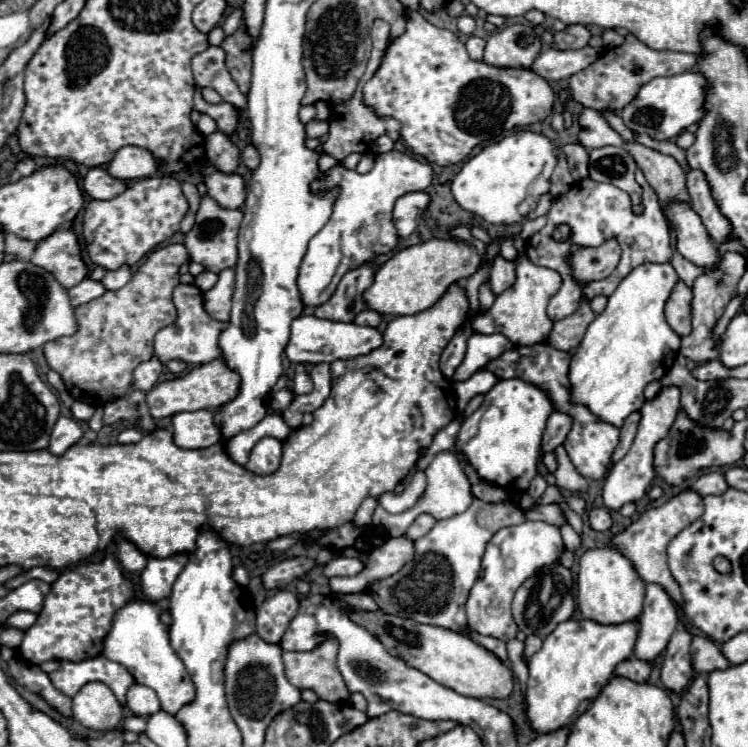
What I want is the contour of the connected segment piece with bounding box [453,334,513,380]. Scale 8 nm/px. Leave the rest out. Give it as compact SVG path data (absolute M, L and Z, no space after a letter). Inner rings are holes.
M471 334L467 340L465 358L459 364L453 380L467 380L481 370L489 358L497 358L509 348L513 348L513 342L503 334Z

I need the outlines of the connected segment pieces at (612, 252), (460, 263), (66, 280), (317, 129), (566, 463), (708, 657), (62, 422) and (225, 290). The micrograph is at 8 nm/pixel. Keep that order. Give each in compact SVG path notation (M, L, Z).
M613 238L605 240L605 244L597 248L577 248L577 244L573 244L569 256L571 276L579 286L585 286L593 280L607 278L617 268L619 260L621 248Z
M433 238L429 242L403 248L377 268L373 284L365 290L367 310L391 316L405 316L427 310L445 294L453 282L469 278L477 270L479 262L481 256L477 250L463 240Z
M59 228L41 240L31 256L31 262L51 272L65 288L73 288L89 274L81 256L77 234L71 228Z
M311 120L309 124L305 124L307 138L321 138L327 134L327 130L329 130L329 124L321 122L321 120Z
M559 446L555 450L555 456L557 456L557 472L555 472L555 478L557 478L557 487L563 490L567 490L571 493L583 493L589 488L589 480L583 478L571 464L567 452L563 446Z
M695 636L691 642L691 656L693 656L693 666L695 672L707 674L711 670L725 670L729 668L729 660L725 660L721 646L713 642L709 636Z
M59 416L53 432L51 432L51 444L49 444L49 450L53 454L63 454L69 446L77 444L83 436L83 430L81 426L73 420L73 418L67 418L67 416Z
M227 268L219 274L219 282L203 294L205 296L205 312L213 320L219 320L219 322L229 320L233 286L235 286L235 272L231 268Z

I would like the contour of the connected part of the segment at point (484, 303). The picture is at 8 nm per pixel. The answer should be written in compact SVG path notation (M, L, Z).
M487 282L481 284L479 286L479 304L481 304L481 308L489 308L493 304L493 300L495 300L495 294L493 294L491 286Z

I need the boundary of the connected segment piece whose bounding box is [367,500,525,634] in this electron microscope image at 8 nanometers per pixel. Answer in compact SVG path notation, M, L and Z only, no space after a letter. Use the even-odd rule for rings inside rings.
M473 500L463 514L439 520L427 536L415 542L415 558L393 576L377 580L377 584L369 584L367 592L375 598L379 608L391 616L469 634L465 600L479 578L485 546L497 530L521 524L523 520L523 510L513 502L485 504L481 500Z

